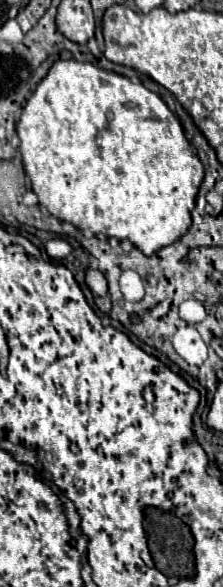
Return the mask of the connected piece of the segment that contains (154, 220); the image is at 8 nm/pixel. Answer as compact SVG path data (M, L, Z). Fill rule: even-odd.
M56 60L52 68L48 70L46 78L36 86L32 96L28 98L22 116L16 124L16 134L20 138L20 154L22 154L22 164L24 172L30 178L30 188L38 196L40 206L44 206L54 218L62 222L70 222L80 230L90 230L94 234L104 234L108 238L118 238L118 240L130 240L136 248L140 248L146 256L152 256L164 246L174 244L178 238L182 238L188 228L192 226L190 212L196 206L196 194L204 178L204 166L194 154L190 142L184 136L180 120L172 114L172 110L162 102L162 98L142 84L134 84L130 78L120 76L116 72L106 72L90 62L78 62L78 60Z

